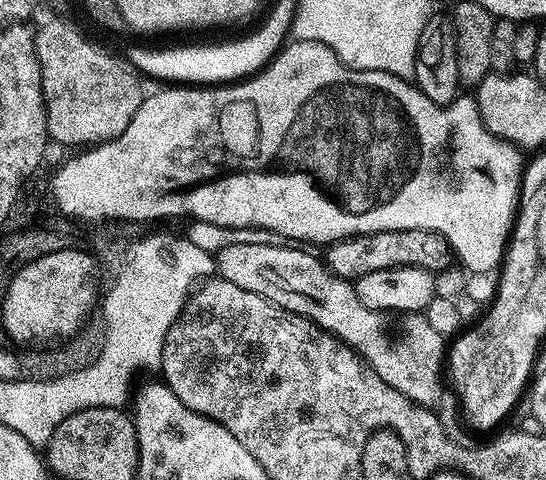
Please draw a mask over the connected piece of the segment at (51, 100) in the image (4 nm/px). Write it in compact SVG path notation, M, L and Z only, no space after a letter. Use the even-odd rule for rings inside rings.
M65 18L50 19L35 32L50 141L54 145L96 146L106 140L115 140L123 130L127 130L127 126L131 126L131 118L135 118L135 110L139 110L141 105L143 91L137 81L138 73L122 57L121 61L119 57L104 52L99 45L92 44L76 23L68 24Z

